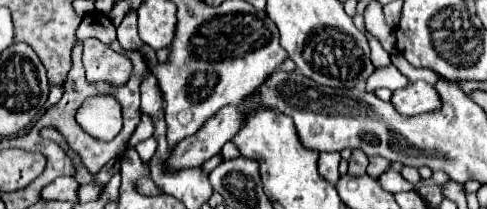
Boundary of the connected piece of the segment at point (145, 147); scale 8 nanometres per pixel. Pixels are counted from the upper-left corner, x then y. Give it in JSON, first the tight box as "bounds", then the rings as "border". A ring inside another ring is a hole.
{"bounds":[138,138,156,162],"border":[[[148,138],[148,140],[144,140],[144,142],[140,142],[138,144],[138,154],[140,154],[140,158],[142,158],[142,162],[146,162],[146,160],[150,160],[152,158],[152,154],[154,154],[154,150],[156,150],[156,140],[154,138]]]}

